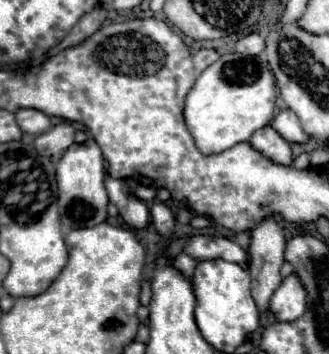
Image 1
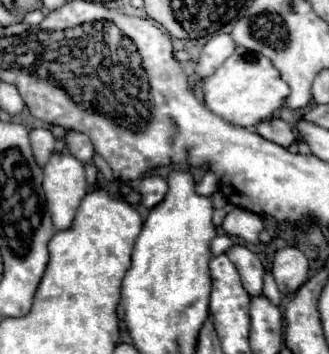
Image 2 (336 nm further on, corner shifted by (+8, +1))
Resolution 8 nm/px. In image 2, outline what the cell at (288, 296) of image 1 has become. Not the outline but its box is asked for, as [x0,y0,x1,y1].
[272,247,308,295]

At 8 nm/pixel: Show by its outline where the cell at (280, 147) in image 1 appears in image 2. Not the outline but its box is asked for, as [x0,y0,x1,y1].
[256,119,296,147]

